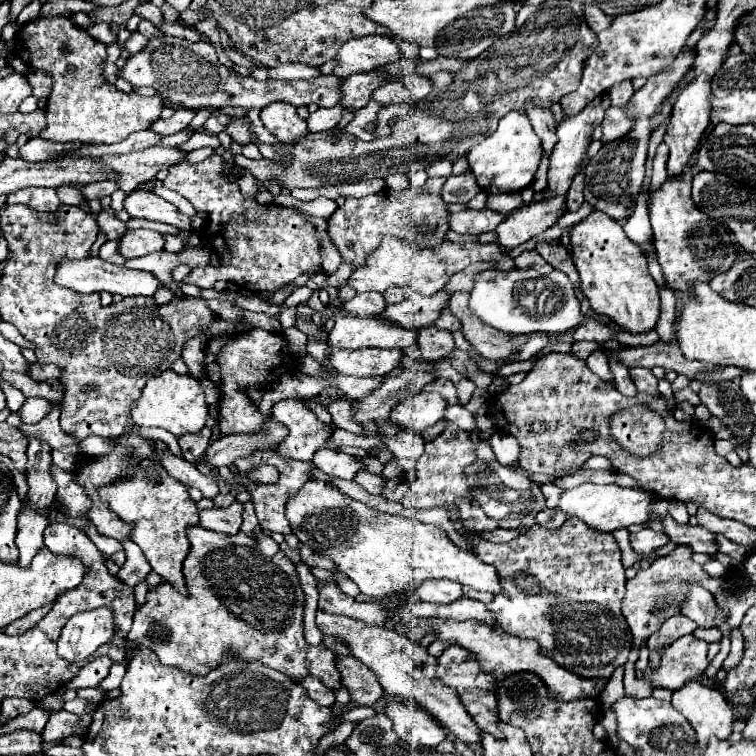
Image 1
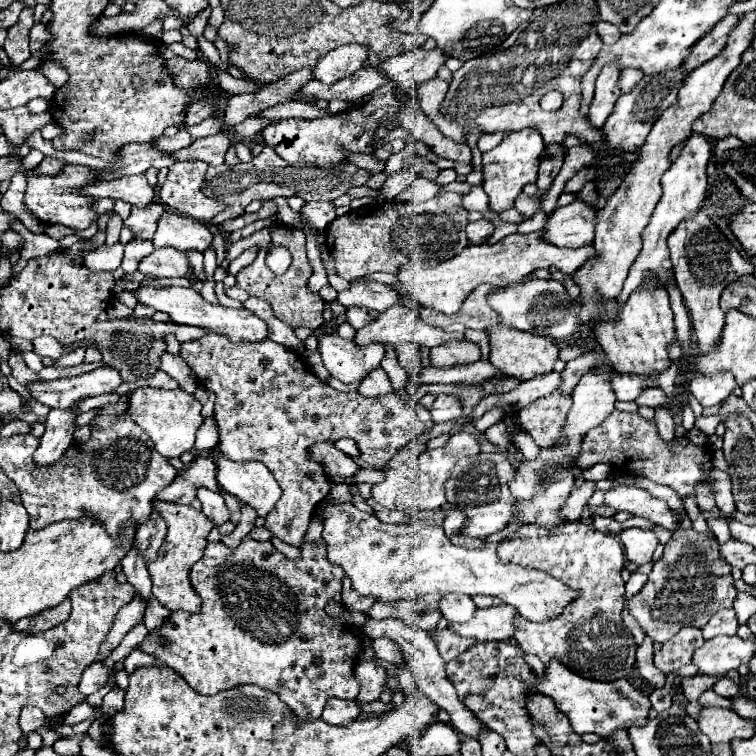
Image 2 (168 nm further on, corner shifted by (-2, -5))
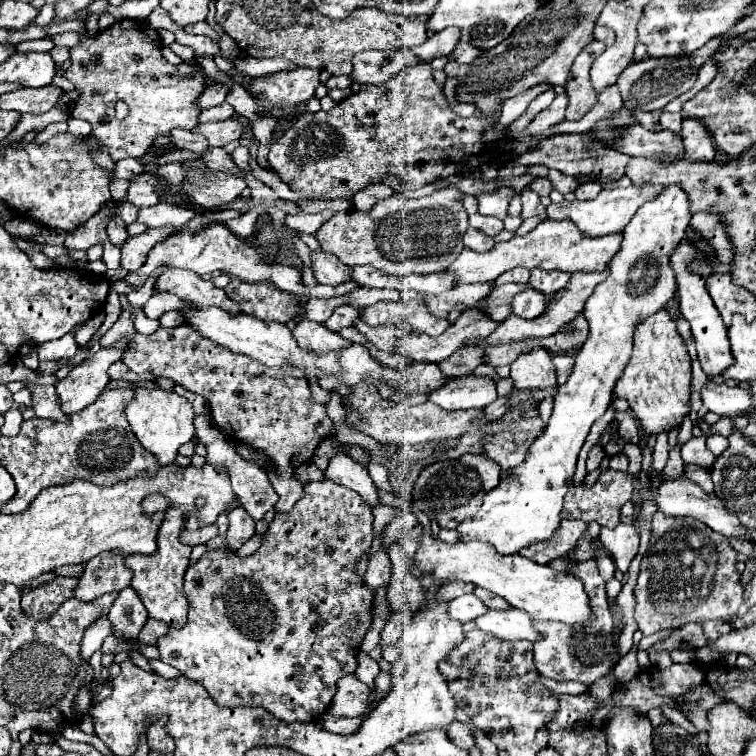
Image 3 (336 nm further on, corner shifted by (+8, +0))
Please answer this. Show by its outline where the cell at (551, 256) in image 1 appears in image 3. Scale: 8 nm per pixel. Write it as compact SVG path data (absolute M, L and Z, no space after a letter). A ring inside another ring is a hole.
M534 269L530 285L538 291L542 291L550 297L564 288L570 280L570 274L561 271L544 271L544 269Z

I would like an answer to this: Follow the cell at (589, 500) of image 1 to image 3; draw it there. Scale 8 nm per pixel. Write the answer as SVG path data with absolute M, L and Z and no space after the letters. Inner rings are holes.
M626 443L622 451L629 459L628 471L634 477L634 485L636 485L636 499L638 501L648 501L648 499L654 499L656 503L656 509L662 511L666 517L692 517L692 519L698 519L702 523L706 523L712 531L716 533L722 533L726 537L740 537L740 539L748 539L746 537L746 529L742 527L742 523L732 515L728 513L722 505L718 505L718 497L716 495L708 495L704 493L696 483L688 481L688 479L670 479L670 481L664 481L662 485L658 485L656 489L652 485L644 487L638 479L638 473L641 470L642 451L638 445Z

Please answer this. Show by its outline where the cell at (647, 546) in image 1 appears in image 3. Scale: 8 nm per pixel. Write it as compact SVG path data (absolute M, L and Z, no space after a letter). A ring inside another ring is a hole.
M618 523L614 529L602 529L598 539L602 547L606 547L608 555L614 559L616 569L626 573L632 557L638 551L638 541L640 541L634 525Z

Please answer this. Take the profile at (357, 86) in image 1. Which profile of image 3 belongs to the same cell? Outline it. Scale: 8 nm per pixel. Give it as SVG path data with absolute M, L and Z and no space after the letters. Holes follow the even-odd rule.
M448 27L446 31L440 31L440 33L434 33L430 39L426 39L422 45L416 45L412 47L412 51L416 53L416 57L422 61L422 63L430 63L432 59L436 57L448 57L456 43L458 43L458 29L454 27Z

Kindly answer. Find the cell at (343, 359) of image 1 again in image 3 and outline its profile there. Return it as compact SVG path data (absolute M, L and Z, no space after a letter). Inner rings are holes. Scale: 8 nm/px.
M302 319L296 323L296 329L292 331L298 345L312 353L328 353L328 351L342 351L352 345L352 341L340 337L338 333L326 329L322 323L314 323L310 319Z

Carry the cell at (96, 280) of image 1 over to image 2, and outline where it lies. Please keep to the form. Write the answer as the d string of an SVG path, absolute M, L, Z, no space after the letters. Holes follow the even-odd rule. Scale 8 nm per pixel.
M142 286L136 294L138 302L152 306L154 310L166 312L172 322L176 324L188 324L188 326L198 326L206 328L212 334L220 334L228 340L236 342L262 342L268 338L268 326L264 320L260 320L254 312L246 308L224 308L220 304L208 304L194 288L184 288L184 286Z

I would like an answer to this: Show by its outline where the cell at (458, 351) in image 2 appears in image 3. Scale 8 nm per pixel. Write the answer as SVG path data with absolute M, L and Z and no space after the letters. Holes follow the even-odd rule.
M468 345L464 349L454 351L454 355L450 355L448 359L440 361L438 367L444 371L444 375L458 377L470 373L476 365L480 365L482 357L484 357L484 349L480 345Z

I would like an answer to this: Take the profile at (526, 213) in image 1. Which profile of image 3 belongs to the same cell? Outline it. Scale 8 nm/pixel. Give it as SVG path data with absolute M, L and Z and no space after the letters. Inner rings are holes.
M630 185L626 189L612 189L612 191L600 191L596 199L590 199L590 201L560 201L560 203L552 203L550 207L546 207L546 213L548 213L548 219L556 219L556 221L562 221L562 219L570 219L584 235L588 237L602 237L602 235L608 235L608 233L620 233L622 227L626 227L626 223L634 217L634 211L638 211L638 207L646 201L646 199L652 199L654 197L654 191L658 191L656 185Z

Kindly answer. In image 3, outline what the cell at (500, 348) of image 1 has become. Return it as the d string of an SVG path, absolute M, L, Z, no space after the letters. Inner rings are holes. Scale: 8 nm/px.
M534 347L528 353L520 353L510 365L510 377L518 389L528 387L552 387L556 385L556 371L550 361L550 353L542 347Z

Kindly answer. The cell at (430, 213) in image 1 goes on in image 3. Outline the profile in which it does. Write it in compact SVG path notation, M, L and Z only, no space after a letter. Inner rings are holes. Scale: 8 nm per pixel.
M456 187L434 191L420 199L408 199L400 193L380 199L370 211L336 213L326 221L316 239L322 251L336 255L342 263L372 265L386 275L436 273L446 269L464 249L462 235L468 227L468 213L462 205L462 191Z

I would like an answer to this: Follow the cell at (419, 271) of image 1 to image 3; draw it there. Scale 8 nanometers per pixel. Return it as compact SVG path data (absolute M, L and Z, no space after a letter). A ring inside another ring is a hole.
M542 221L536 225L536 229L532 229L530 233L522 235L522 237L514 237L510 241L502 241L496 243L490 251L472 251L468 247L462 249L462 253L456 257L456 261L444 269L444 273L454 277L454 287L462 285L462 283L490 283L494 281L498 275L502 275L508 269L514 267L526 267L526 269L534 269L534 267L542 267L542 269L556 269L556 271L564 271L564 273L576 273L576 271L602 271L602 267L606 267L606 263L618 253L622 243L622 235L620 233L612 233L612 235L604 235L604 237L594 237L590 239L588 235L582 235L582 231L574 229L570 221Z

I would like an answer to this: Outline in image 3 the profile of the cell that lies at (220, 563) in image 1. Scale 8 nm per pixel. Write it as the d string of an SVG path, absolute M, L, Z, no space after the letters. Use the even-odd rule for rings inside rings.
M330 479L306 483L306 495L294 505L290 515L276 515L270 523L268 531L262 537L262 545L256 553L248 557L240 557L236 551L226 549L210 549L206 551L196 563L192 563L186 569L183 589L190 605L188 621L182 629L170 627L164 637L158 639L156 647L160 651L160 659L172 667L176 667L184 677L190 681L200 683L208 695L222 707L234 707L234 705L258 705L276 715L278 719L286 723L296 721L316 721L332 703L332 697L336 693L336 681L346 677L356 669L356 649L360 651L360 643L372 623L372 603L374 603L374 591L370 591L364 585L364 579L354 573L358 557L368 553L370 543L374 539L372 535L372 507L352 489L338 485Z

